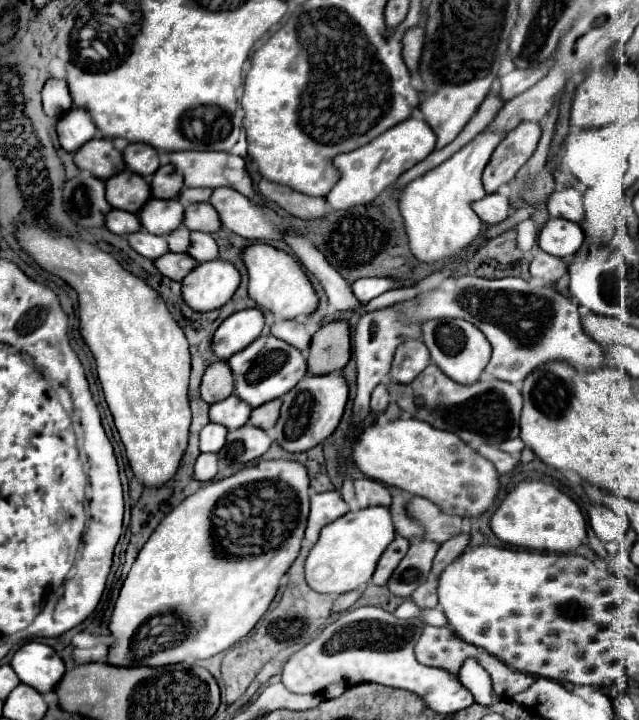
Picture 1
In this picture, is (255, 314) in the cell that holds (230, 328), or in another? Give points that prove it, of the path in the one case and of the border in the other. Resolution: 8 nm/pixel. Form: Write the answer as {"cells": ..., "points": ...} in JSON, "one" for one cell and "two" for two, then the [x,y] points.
{"cells":"one","points":[[232,324]]}

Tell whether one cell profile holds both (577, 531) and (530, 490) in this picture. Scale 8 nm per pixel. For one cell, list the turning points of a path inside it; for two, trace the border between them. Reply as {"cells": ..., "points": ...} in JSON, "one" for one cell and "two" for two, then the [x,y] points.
{"cells":"one","points":[[546,519],[533,513],[528,491]]}

